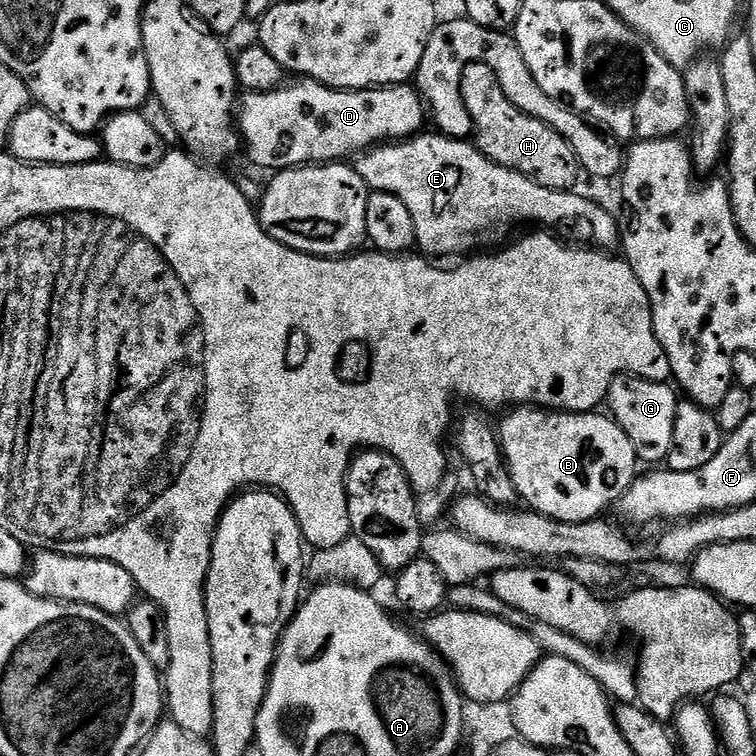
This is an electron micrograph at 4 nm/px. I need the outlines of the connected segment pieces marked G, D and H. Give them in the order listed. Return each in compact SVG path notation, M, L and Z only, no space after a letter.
M618 376L610 386L607 407L616 424L630 438L630 446L634 446L637 461L644 460L648 466L660 466L667 461L670 446L674 442L674 414L678 403L678 392L671 383L659 384L643 380L637 376Z
M307 78L296 83L300 84L288 82L272 92L249 92L239 105L238 135L249 158L260 168L283 170L344 162L385 142L417 135L424 116L426 120L425 101L411 83L361 92L327 88Z
M485 64L466 65L460 79L460 93L464 99L464 111L468 112L472 119L474 143L483 156L490 158L503 168L509 168L538 182L538 186L546 186L550 190L567 192L577 187L576 183L579 182L580 176L582 177L582 169L578 158L574 158L574 150L570 150L566 138L562 138L562 134L550 130L550 126L546 126L546 122L538 122L538 118L530 118L530 114L522 114L522 110L518 110L518 106L514 106L514 102L510 102L510 98L506 98L502 86L498 82L498 74L494 74L494 70L490 70L490 66Z

